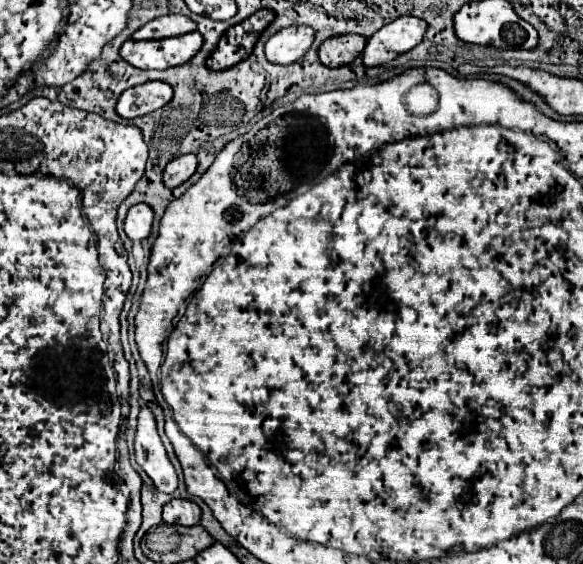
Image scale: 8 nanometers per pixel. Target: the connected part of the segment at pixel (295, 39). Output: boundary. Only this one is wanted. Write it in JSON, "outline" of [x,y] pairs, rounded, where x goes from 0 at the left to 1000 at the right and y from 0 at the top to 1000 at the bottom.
{"outline":[[[499,44],[479,51],[455,76],[455,101],[465,112],[496,115],[516,105],[537,76],[537,51],[527,44]]]}

